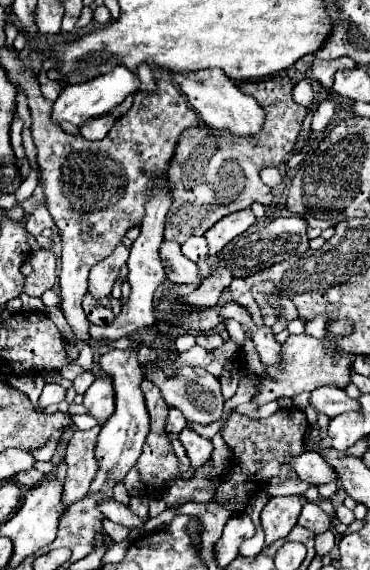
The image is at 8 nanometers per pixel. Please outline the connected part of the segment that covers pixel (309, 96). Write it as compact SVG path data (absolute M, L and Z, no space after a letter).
M304 78L299 81L293 88L292 98L298 104L309 108L314 99L314 92L312 90L311 82Z

